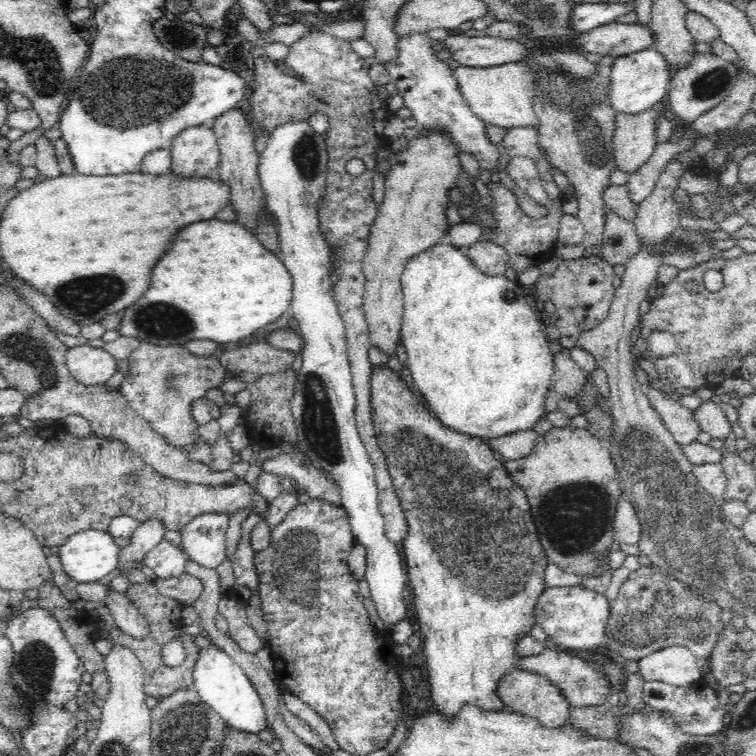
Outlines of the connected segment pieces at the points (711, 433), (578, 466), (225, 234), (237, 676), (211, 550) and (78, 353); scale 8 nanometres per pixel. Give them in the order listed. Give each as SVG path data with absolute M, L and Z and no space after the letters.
M716 399L702 402L693 412L704 439L724 440L732 428L726 414L717 406Z
M568 425L538 436L534 450L526 458L503 460L503 463L529 500L549 562L572 574L594 573L596 555L609 551L614 540L613 520L622 494L609 446L585 428Z
M204 220L204 222L194 222L194 224L186 226L186 228L182 228L182 230L174 236L174 242L172 242L170 250L156 262L156 268L154 268L154 272L152 272L152 280L150 280L150 286L148 286L146 294L144 294L138 302L132 304L132 306L128 306L128 309L122 310L122 312L119 313L121 321L120 328L118 328L117 331L121 336L130 336L138 339L140 343L148 342L158 346L184 346L184 344L190 340L212 340L223 348L227 343L244 340L254 335L258 329L278 320L278 318L290 308L292 288L294 288L292 277L290 277L290 273L288 273L280 257L276 254L272 254L272 252L268 252L253 232L246 230L241 224L232 221L220 222L220 220Z
M218 645L200 648L193 670L194 688L202 699L228 727L257 734L267 727L263 702L245 670Z
M204 513L181 528L183 550L190 560L206 568L218 568L226 560L228 522L230 515L226 513Z
M88 345L69 348L65 357L69 373L86 386L105 384L118 368L111 354Z

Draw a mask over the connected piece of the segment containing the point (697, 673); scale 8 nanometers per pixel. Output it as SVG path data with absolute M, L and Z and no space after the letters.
M684 645L654 651L641 658L639 664L639 672L646 681L687 687L702 680L701 660Z

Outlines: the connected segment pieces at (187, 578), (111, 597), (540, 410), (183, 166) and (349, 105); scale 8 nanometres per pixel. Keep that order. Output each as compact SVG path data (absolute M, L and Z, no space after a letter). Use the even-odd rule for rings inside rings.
M185 572L174 578L159 578L155 585L160 594L188 606L193 606L203 591L202 581Z
M108 585L103 603L109 609L115 626L132 638L146 638L150 634L150 625L146 618L139 613L125 592L108 591Z
M451 244L430 246L428 250L424 250L410 258L403 271L401 285L403 286L405 303L401 320L401 336L407 352L407 366L414 380L416 390L422 394L424 401L426 401L425 406L429 413L442 422L444 426L460 434L481 438L485 442L491 438L500 438L500 436L508 436L508 434L520 432L520 430L532 430L534 425L547 414L545 412L545 401L547 400L548 388L550 388L554 370L554 355L549 348L550 340L548 340L544 324L534 309L525 287L520 285L518 280L511 282L503 275L490 277L480 273L474 263L465 255L465 252L454 248Z
M210 124L191 126L174 138L169 172L180 178L208 178L220 164L218 139Z
M312 26L312 32L291 44L288 55L281 61L294 74L284 74L279 70L277 61L265 54L255 58L251 82L253 91L248 106L254 126L259 127L260 133L263 131L269 134L268 138L276 126L290 122L290 118L308 119L315 112L328 116L328 129L324 133L328 149L326 192L319 202L319 227L331 248L334 276L338 276L333 288L333 298L346 326L347 355L356 394L355 421L369 459L375 466L379 509L384 515L386 538L396 545L406 536L407 522L389 473L386 455L379 447L371 419L370 377L373 365L368 359L368 351L373 345L363 312L365 275L362 265L371 226L380 206L376 204L372 194L376 163L374 152L392 141L389 135L384 134L384 126L391 112L384 98L378 94L378 85L374 83L371 72L364 70L363 58L352 50L349 41L340 40ZM352 158L360 158L365 164L365 171L357 177L346 170L346 164Z

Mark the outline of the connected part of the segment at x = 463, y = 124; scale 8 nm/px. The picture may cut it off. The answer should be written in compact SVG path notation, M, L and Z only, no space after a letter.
M410 32L400 36L396 42L398 58L391 64L382 65L390 75L390 82L396 84L397 92L404 101L404 106L411 110L411 116L416 119L416 128L437 130L449 134L457 146L464 152L474 155L479 166L489 172L497 172L498 152L497 145L490 142L486 136L484 121L480 120L463 99L460 87L453 77L452 70L444 64L434 53L434 39L430 39L424 32Z

